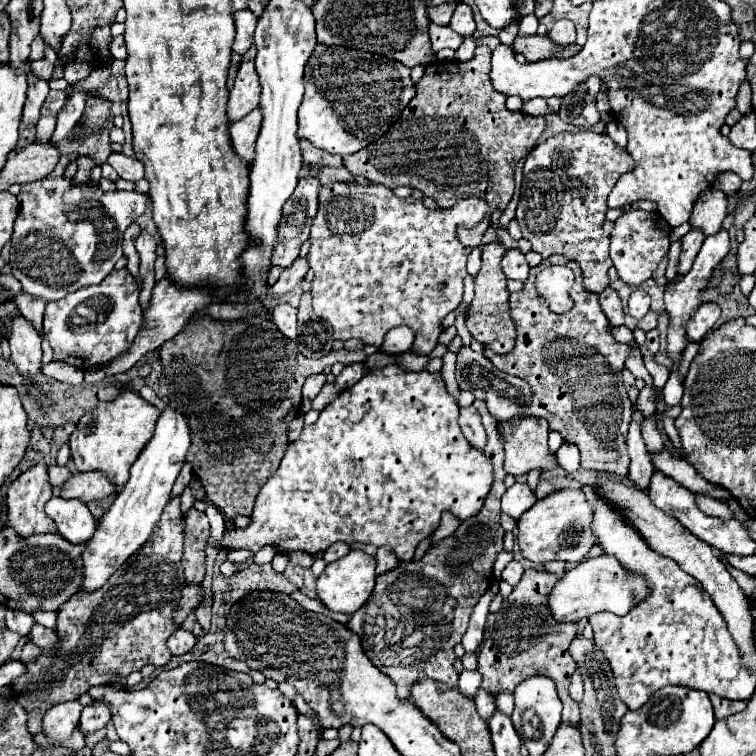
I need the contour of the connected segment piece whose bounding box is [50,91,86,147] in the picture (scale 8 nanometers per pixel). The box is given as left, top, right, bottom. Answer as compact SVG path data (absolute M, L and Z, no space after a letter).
M76 91L76 93L70 93L68 95L68 101L66 105L60 109L58 113L58 123L56 123L56 131L50 139L50 145L58 147L62 139L68 137L68 133L74 129L74 125L78 123L82 111L84 111L84 97L86 93L84 91Z

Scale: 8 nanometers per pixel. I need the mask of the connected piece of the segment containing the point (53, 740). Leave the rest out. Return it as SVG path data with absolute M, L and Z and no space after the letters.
M68 701L68 703L58 703L50 707L42 719L42 733L46 735L46 747L58 747L70 735L74 729L78 729L78 719L80 719L82 705L78 701Z

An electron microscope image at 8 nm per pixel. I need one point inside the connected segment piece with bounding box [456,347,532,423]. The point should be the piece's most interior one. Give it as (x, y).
(506, 396)

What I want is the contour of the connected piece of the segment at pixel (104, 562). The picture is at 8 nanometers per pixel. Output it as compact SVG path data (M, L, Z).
M168 403L164 407L164 411L160 413L160 419L156 423L150 443L146 443L142 453L138 455L136 463L132 465L128 483L124 485L124 489L120 489L116 501L104 513L104 517L100 519L100 525L96 527L96 533L88 541L88 547L82 555L82 559L84 559L82 589L84 591L94 591L94 589L102 587L102 583L106 583L106 579L116 569L120 569L122 563L134 551L138 551L146 543L146 539L150 537L154 525L158 523L166 503L170 501L174 481L176 481L176 477L184 465L186 453L190 449L190 439L192 439L192 435L190 435L188 417L182 415L178 409L170 407L170 403Z

